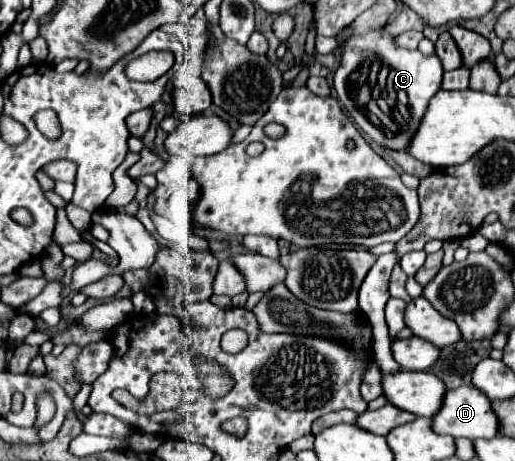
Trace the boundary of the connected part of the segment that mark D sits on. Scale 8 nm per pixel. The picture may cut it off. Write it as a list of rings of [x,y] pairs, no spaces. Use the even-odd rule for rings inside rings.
[[[461,387],[445,393],[445,401],[441,411],[433,417],[433,431],[439,435],[451,435],[451,437],[465,437],[471,441],[477,439],[493,439],[497,437],[497,415],[493,413],[493,405],[489,397],[485,397],[477,387]]]

